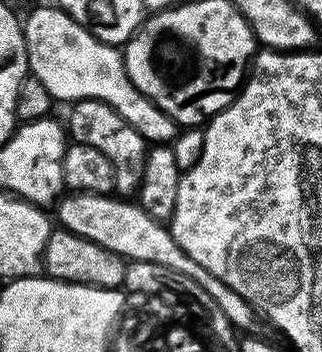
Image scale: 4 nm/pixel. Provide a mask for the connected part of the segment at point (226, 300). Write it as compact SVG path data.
M86 191L69 193L56 206L60 220L59 225L63 229L68 229L74 234L114 252L119 257L140 264L150 262L152 266L164 266L188 275L212 296L233 329L237 331L239 329L242 331L240 333L250 336L258 336L263 333L262 326L264 327L264 324L261 315L256 310L252 309L235 290L228 288L218 277L212 276L202 265L196 264L194 260L183 253L175 244L169 229L143 212L141 205L128 202L130 201L111 195L88 194Z

